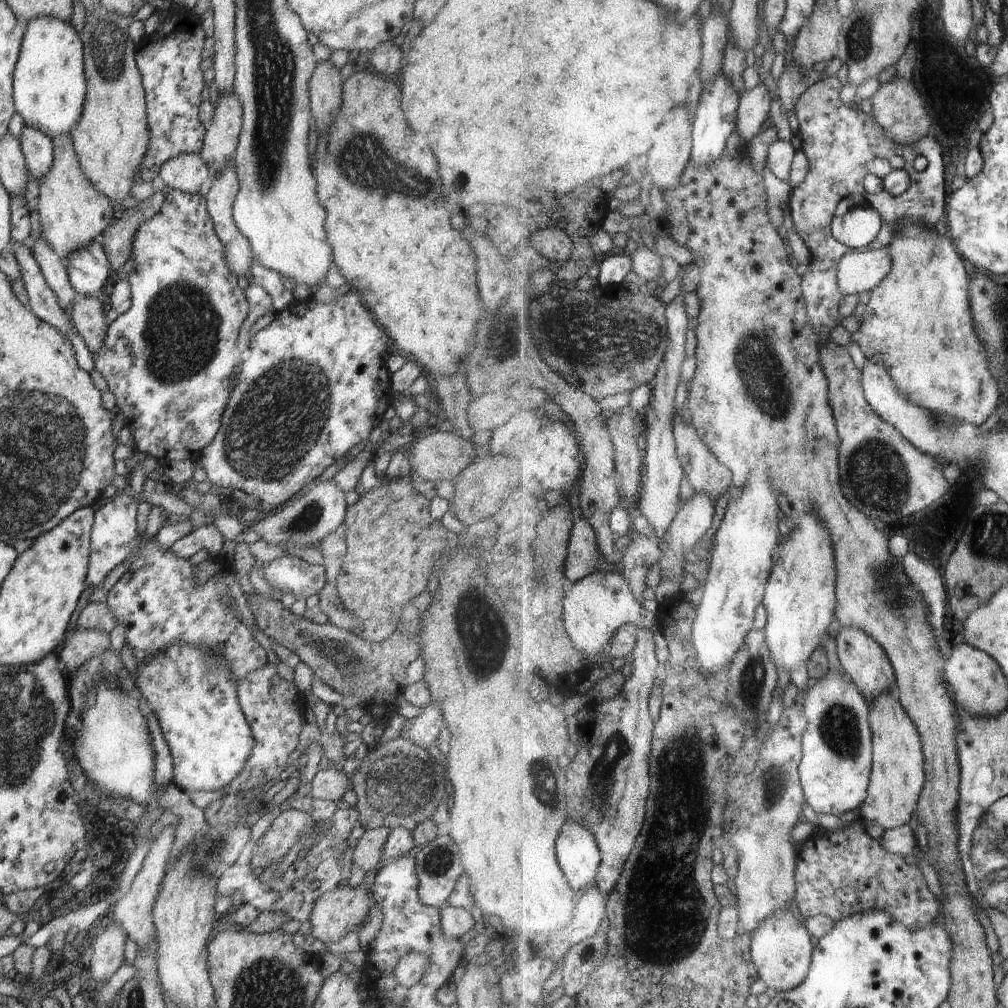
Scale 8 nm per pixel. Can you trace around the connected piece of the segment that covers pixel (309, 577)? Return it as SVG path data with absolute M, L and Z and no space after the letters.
M276 555L271 562L262 562L261 568L270 586L283 594L292 593L296 600L306 600L328 584L324 566L312 566L291 555Z

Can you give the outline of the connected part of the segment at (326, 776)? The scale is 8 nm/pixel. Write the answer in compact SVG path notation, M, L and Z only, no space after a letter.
M326 768L320 770L312 780L312 790L310 795L314 799L342 804L345 797L346 788L350 787L349 776L346 770L334 770Z

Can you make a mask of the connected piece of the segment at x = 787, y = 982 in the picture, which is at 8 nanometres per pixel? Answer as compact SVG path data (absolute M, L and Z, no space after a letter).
M780 911L772 915L753 935L753 958L759 969L761 979L769 988L779 992L788 992L799 988L810 975L813 960L815 959L814 940L798 916L791 911Z

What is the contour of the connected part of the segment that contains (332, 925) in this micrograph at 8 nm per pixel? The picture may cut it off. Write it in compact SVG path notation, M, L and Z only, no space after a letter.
M347 885L322 894L310 914L309 940L319 940L324 945L338 942L364 922L372 905L364 885L356 888Z

